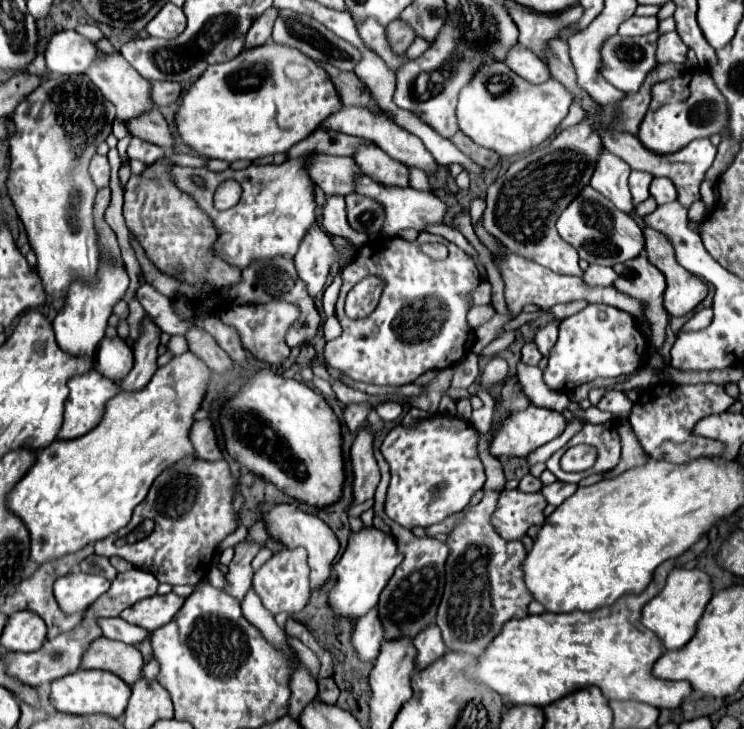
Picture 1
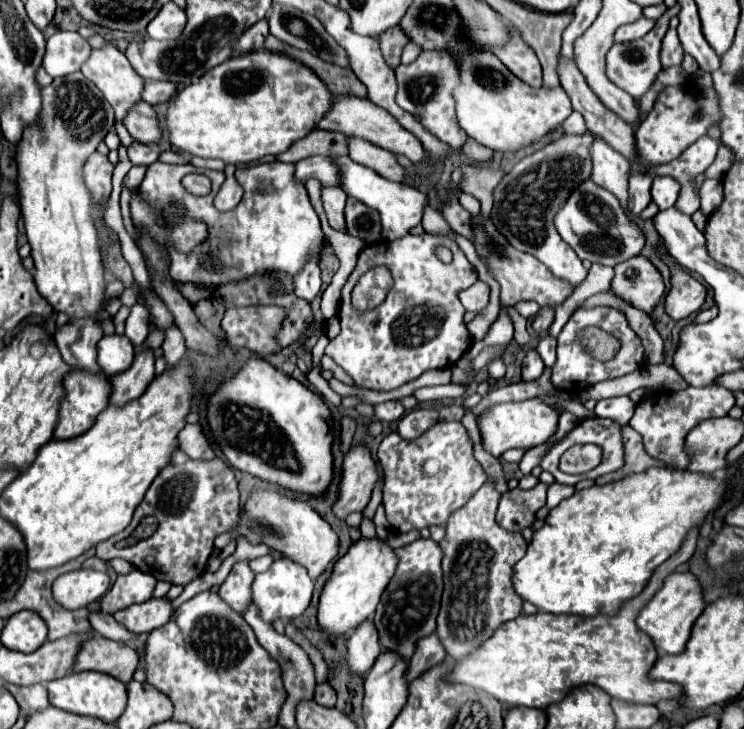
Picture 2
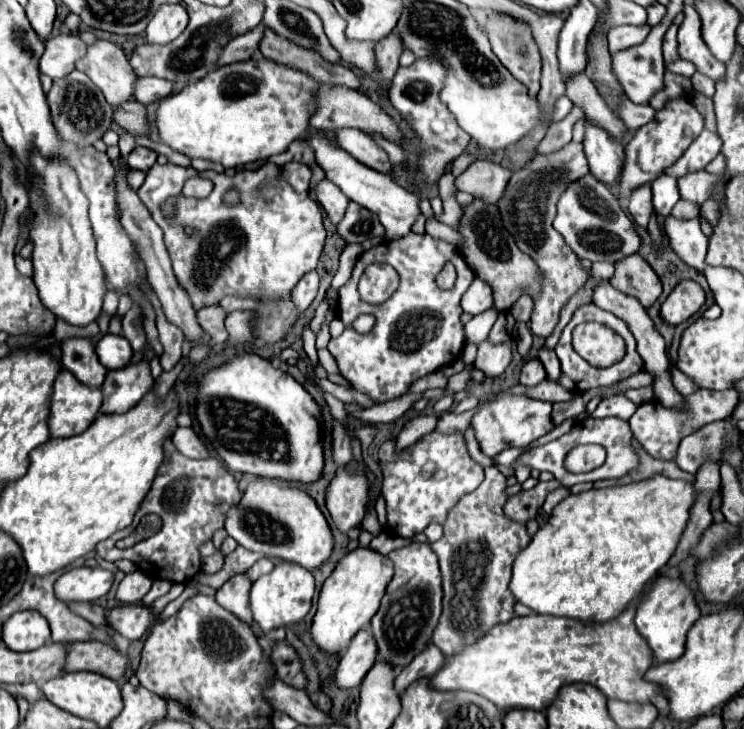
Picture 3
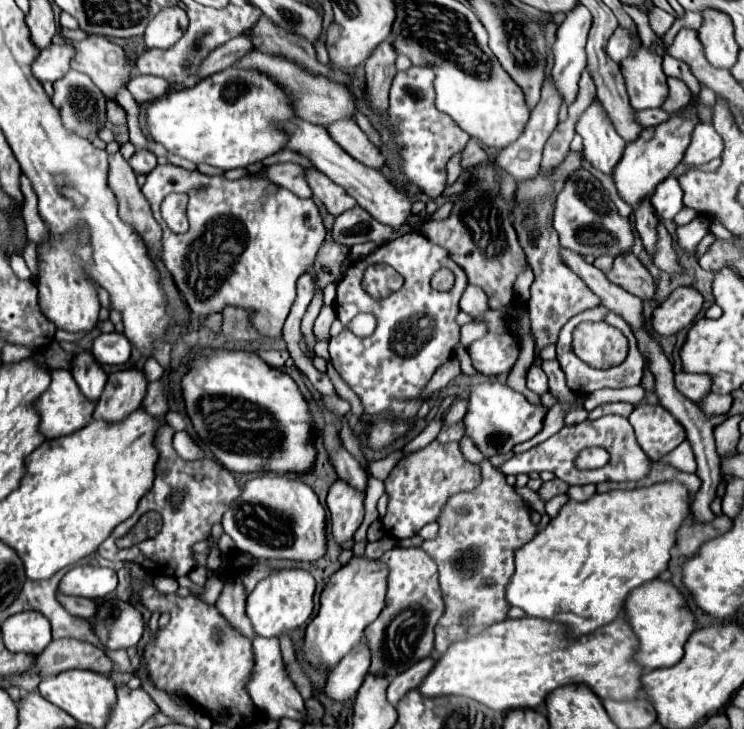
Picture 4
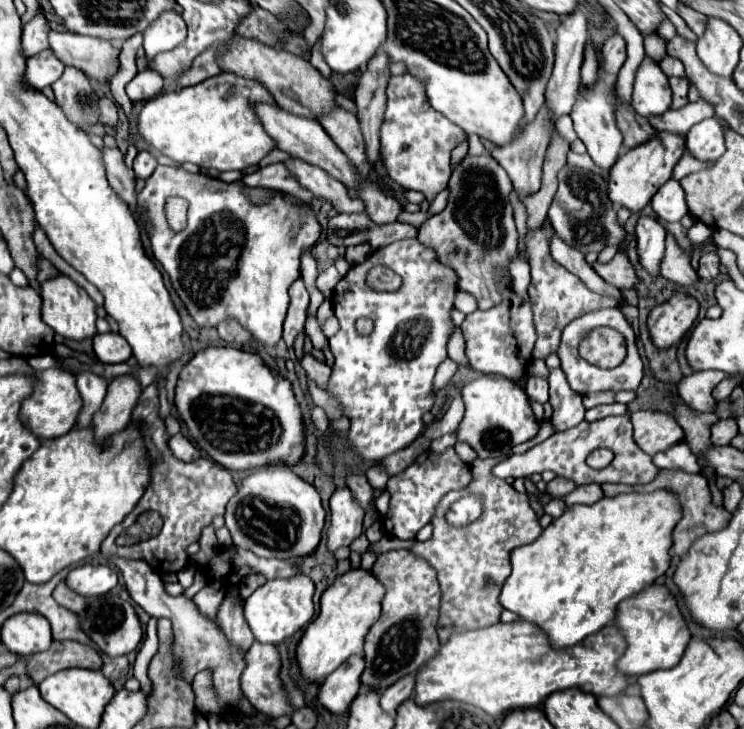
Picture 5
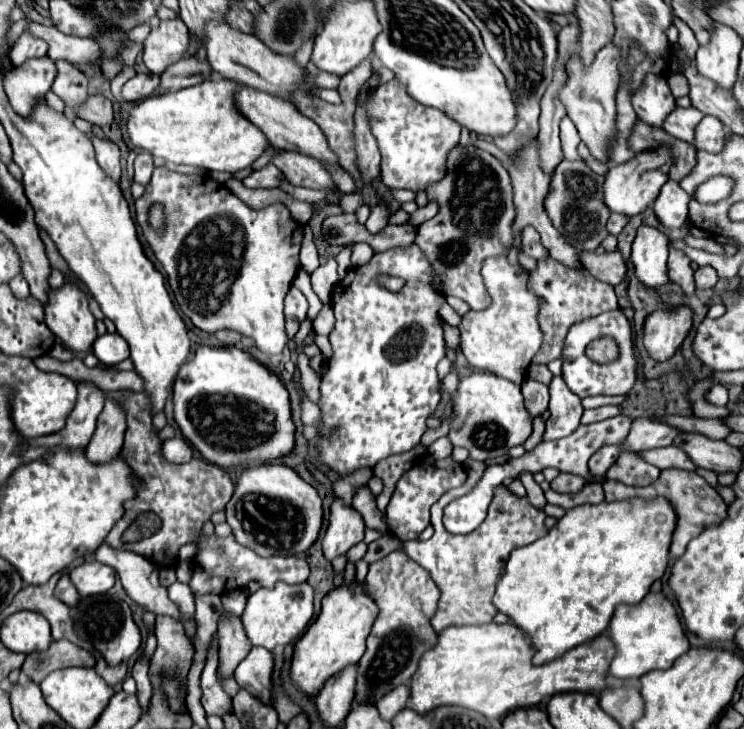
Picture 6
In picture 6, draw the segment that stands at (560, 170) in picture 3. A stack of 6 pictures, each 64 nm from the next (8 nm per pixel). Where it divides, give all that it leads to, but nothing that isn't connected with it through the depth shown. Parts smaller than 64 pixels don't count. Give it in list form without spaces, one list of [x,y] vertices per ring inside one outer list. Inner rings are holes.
[[[544,258],[536,262],[536,270],[528,274],[528,288],[532,288],[532,292],[538,292],[540,298],[538,324],[540,330],[544,332],[544,344],[540,346],[540,352],[536,352],[532,360],[534,364],[548,364],[550,360],[560,358],[566,332],[574,322],[618,308],[618,298],[610,284],[600,282],[590,274],[580,274],[552,258]]]

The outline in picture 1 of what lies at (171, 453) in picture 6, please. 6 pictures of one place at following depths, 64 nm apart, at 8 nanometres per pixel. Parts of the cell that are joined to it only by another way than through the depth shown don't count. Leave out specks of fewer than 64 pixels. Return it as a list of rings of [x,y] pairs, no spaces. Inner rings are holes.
[[[198,420],[192,426],[190,440],[196,448],[196,456],[202,460],[222,460],[222,450],[212,426],[212,420]]]

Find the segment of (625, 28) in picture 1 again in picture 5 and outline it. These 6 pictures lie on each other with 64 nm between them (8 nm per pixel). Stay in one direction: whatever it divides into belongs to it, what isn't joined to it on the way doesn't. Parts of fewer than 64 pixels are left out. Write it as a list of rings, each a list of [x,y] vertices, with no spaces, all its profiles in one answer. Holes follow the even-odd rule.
[[[614,34],[606,40],[604,48],[602,48],[602,56],[604,56],[604,70],[598,72],[598,80],[594,84],[594,88],[590,88],[588,92],[580,94],[570,116],[574,120],[574,130],[578,134],[578,138],[584,142],[586,152],[590,154],[590,158],[594,160],[594,164],[598,164],[602,170],[610,170],[612,164],[618,160],[620,148],[622,148],[622,136],[620,130],[616,126],[616,118],[614,118],[614,94],[612,94],[612,86],[616,84],[616,76],[620,66],[626,60],[626,42],[620,34]]]

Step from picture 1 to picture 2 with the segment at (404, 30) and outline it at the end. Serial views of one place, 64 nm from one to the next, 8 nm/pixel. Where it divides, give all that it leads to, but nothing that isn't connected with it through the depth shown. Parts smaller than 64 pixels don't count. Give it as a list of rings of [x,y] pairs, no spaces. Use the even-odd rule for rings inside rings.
[[[400,26],[396,28],[388,28],[388,32],[380,34],[380,48],[384,54],[384,60],[388,62],[388,66],[396,68],[400,64],[400,54],[402,48],[408,44],[408,36],[404,36],[404,32],[400,32]]]

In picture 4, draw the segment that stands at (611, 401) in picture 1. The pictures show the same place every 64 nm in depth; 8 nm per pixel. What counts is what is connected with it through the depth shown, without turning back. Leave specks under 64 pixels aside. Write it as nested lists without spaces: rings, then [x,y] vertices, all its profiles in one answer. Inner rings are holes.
[[[608,402],[608,404],[602,404],[598,408],[594,408],[588,418],[600,418],[600,416],[606,416],[606,414],[618,414],[618,416],[624,416],[628,418],[632,414],[634,406],[628,404],[628,402]]]

